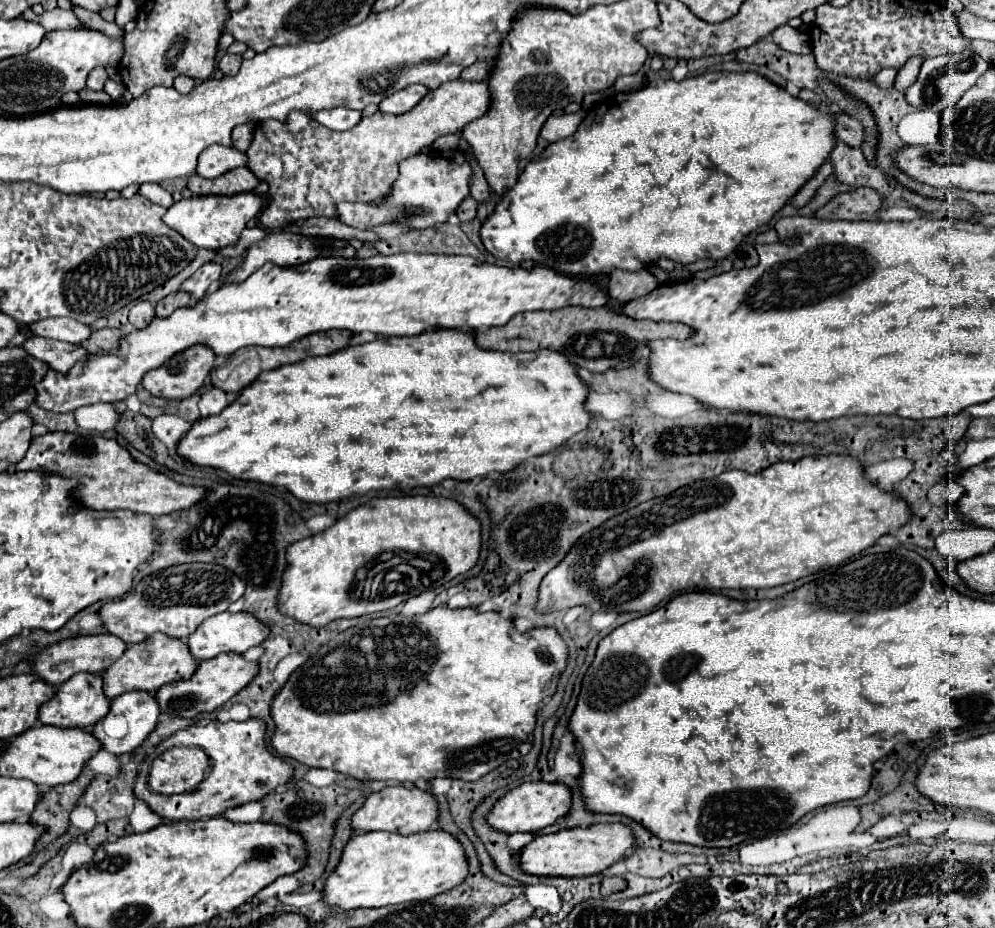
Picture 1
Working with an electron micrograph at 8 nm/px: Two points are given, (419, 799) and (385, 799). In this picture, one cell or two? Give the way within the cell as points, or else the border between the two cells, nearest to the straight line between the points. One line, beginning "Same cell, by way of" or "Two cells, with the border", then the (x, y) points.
Same cell, by way of (402, 809)

